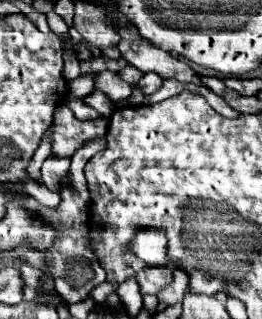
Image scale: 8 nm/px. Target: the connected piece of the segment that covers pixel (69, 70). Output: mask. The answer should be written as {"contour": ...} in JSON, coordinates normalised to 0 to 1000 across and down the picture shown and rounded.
{"contour":[[[252,157],[244,163],[244,245],[267,257],[267,251],[282,251],[298,238],[305,238],[305,194],[290,188],[282,163]]]}

